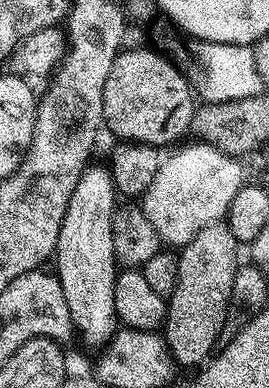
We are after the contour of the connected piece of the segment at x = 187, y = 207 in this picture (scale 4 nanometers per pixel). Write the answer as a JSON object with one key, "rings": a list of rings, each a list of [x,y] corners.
{"rings":[[[192,141],[189,147],[174,152],[169,159],[168,156],[161,158],[158,173],[154,173],[154,181],[150,181],[142,196],[144,216],[150,221],[152,230],[156,232],[161,244],[171,245],[176,249],[185,247],[199,231],[206,229],[206,225],[221,222],[227,216],[230,201],[234,201],[234,193],[238,193],[238,189],[246,183],[240,163],[239,158],[222,153],[216,147],[199,141]]]}

